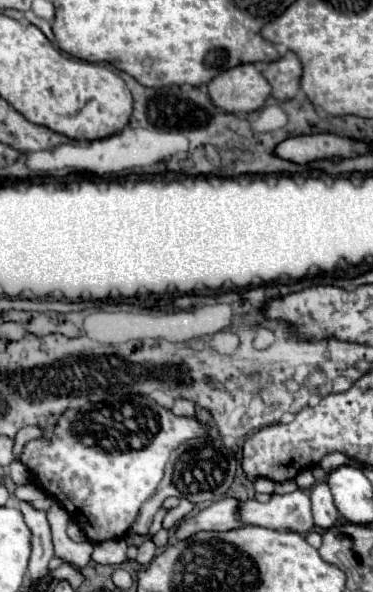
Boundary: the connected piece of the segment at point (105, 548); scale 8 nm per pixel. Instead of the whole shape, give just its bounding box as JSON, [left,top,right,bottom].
[91,538,128,565]

